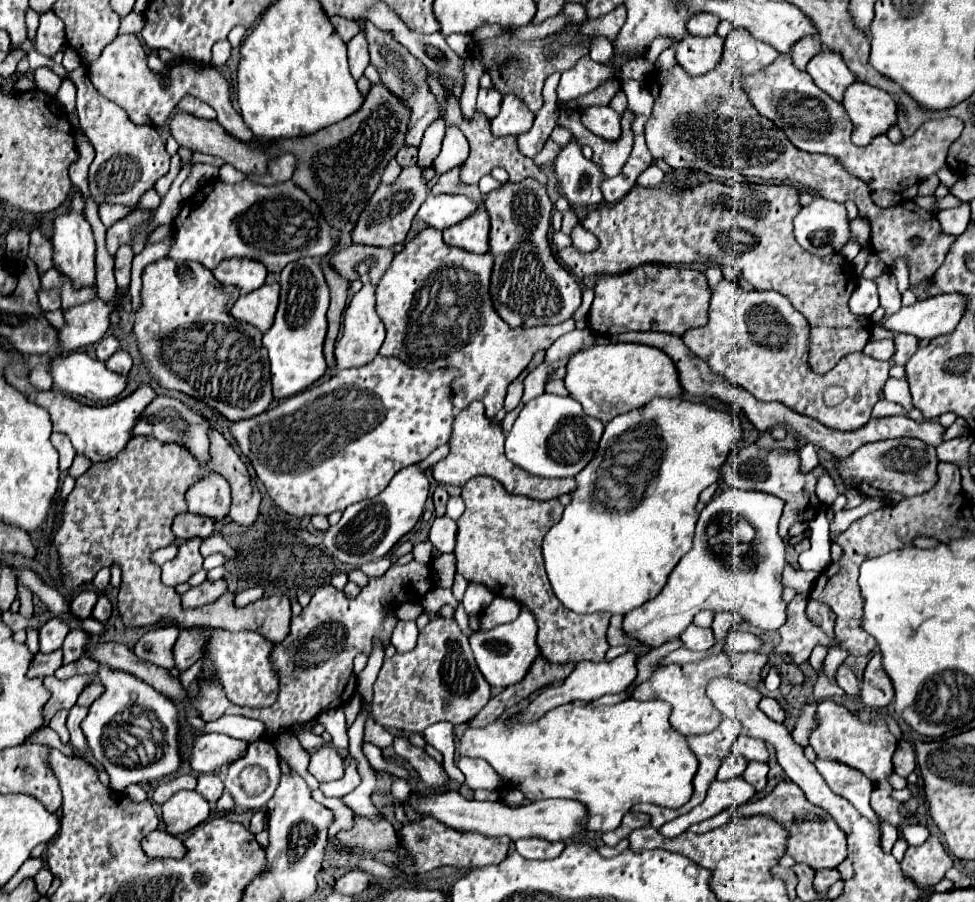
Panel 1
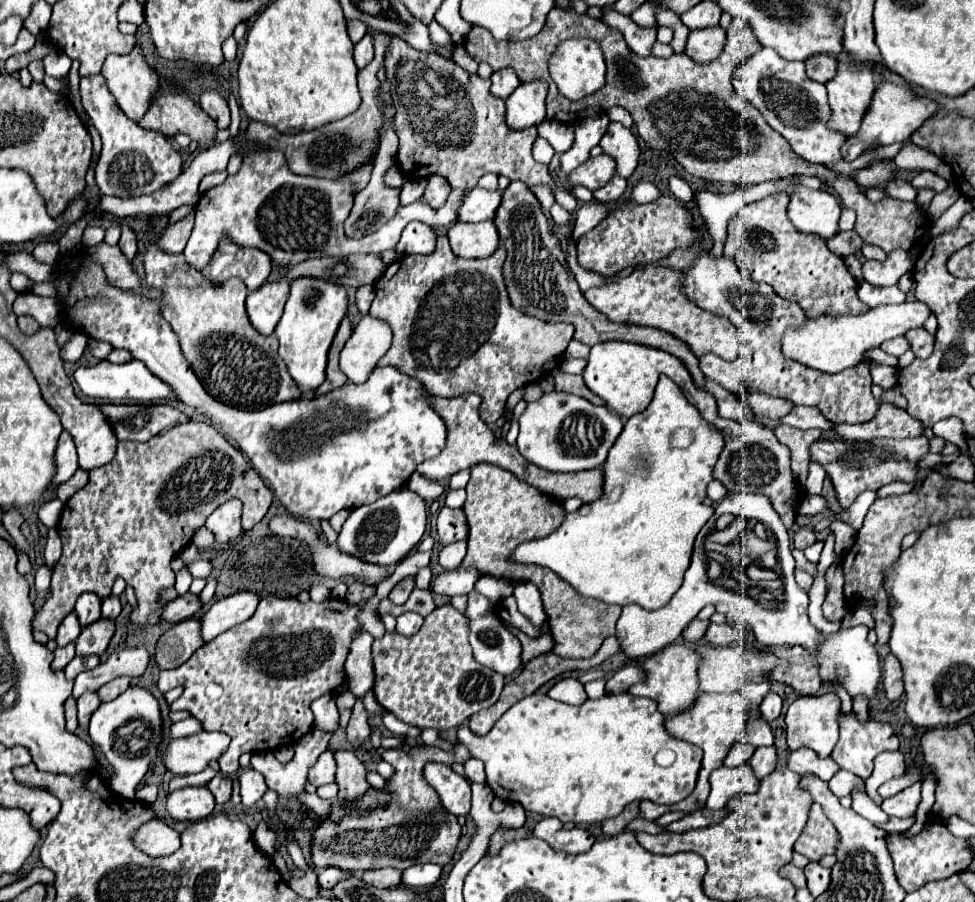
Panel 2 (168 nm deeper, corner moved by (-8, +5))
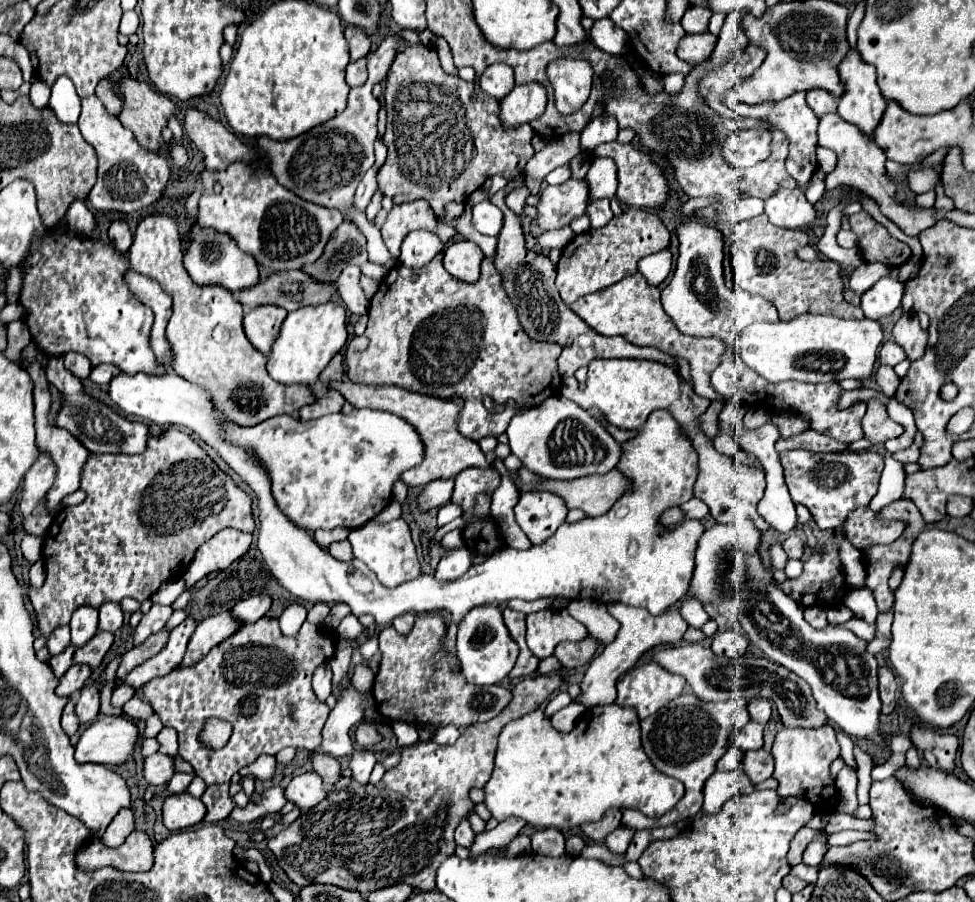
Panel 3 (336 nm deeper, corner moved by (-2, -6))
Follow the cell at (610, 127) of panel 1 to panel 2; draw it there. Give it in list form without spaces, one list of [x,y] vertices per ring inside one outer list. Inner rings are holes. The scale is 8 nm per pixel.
[[[610,123],[606,135],[600,141],[600,147],[606,155],[616,161],[616,175],[628,179],[638,163],[638,143],[630,129],[622,127],[620,123]]]

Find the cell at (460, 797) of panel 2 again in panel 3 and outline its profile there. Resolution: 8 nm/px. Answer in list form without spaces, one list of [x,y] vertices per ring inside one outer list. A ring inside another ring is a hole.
[[[464,818],[458,828],[456,828],[456,844],[462,844],[462,846],[470,846],[470,838],[474,838],[474,830],[470,828],[470,822]]]

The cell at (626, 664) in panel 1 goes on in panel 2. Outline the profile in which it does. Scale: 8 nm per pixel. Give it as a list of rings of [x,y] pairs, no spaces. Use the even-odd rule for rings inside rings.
[[[568,677],[568,679],[562,679],[558,681],[550,691],[548,695],[556,701],[562,701],[562,703],[568,703],[568,705],[580,705],[584,703],[588,697],[586,697],[586,691],[584,691],[584,685],[580,681],[576,681],[574,677]]]

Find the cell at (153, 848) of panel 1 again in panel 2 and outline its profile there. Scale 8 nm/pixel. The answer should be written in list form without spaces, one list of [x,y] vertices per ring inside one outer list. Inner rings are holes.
[[[150,819],[148,823],[140,825],[132,841],[142,853],[150,857],[172,855],[180,847],[180,835],[158,819]]]

